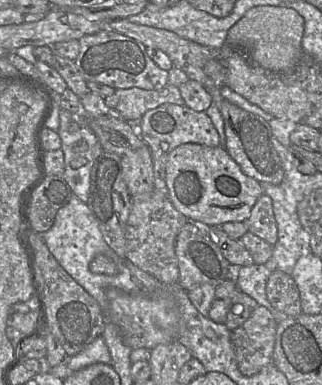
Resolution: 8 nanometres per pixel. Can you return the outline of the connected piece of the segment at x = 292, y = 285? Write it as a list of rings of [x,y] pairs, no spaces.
[[[281,270],[271,271],[266,284],[266,296],[273,308],[283,312],[299,300],[299,290],[294,279]]]

